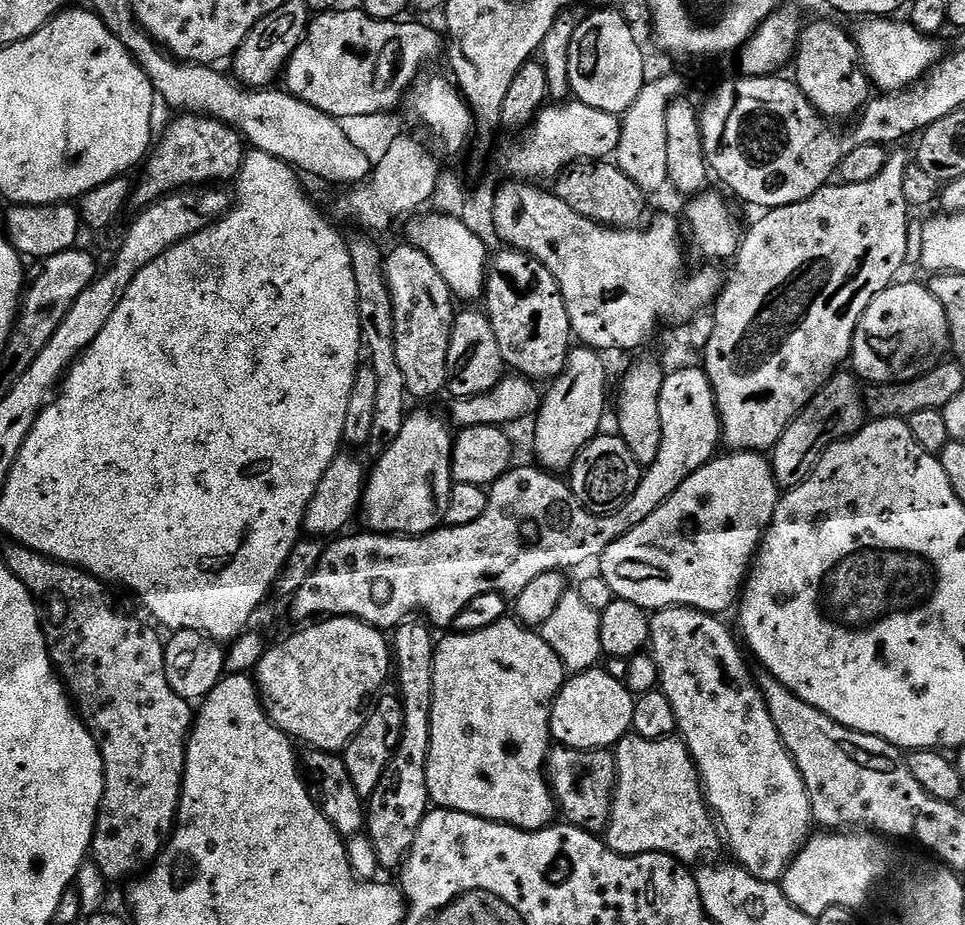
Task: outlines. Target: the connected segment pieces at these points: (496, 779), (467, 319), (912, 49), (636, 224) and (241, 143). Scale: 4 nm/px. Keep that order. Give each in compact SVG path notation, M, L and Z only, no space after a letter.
M515 619L512 620L500 620L497 624L490 625L489 628L480 628L477 632L464 632L461 636L448 636L444 641L441 639L439 643L437 643L436 657L434 658L434 706L432 707L432 725L430 726L430 750L428 751L428 761L426 762L426 786L428 787L428 799L437 808L449 808L455 812L465 812L466 814L480 816L483 820L497 820L500 824L513 824L514 827L521 828L527 832L537 832L540 828L549 827L558 816L556 800L552 796L551 786L548 785L546 765L548 763L548 753L554 744L552 738L552 704L556 700L556 696L560 693L560 688L565 682L566 673L562 662L558 658L558 654L554 654L554 650L550 650L550 646L544 641L543 635L541 635L539 631L529 628L517 622Z
M476 306L461 307L456 313L450 334L447 395L455 398L486 394L494 390L505 372L502 350L498 346L498 337L494 334L494 326L487 311L480 309L479 312Z
M872 18L860 28L860 33L855 33L854 39L856 47L860 50L860 59L863 63L864 70L868 74L869 81L873 85L876 84L881 93L885 92L900 92L904 88L909 88L911 84L915 84L917 80L924 79L928 71L934 67L935 64L940 63L942 59L942 51L940 52L940 40L924 36L917 31L912 24L905 22L900 18Z
M608 160L576 161L575 164L569 164L560 172L554 184L554 194L561 198L566 206L598 224L617 228L639 228L649 215L649 197L615 163Z
M180 114L175 118L177 120L161 136L159 133L143 165L144 173L140 181L135 181L134 200L140 206L155 204L157 200L181 190L216 186L221 183L219 180L235 181L240 175L240 167L244 165L246 141L235 128L229 124L219 124L207 116Z

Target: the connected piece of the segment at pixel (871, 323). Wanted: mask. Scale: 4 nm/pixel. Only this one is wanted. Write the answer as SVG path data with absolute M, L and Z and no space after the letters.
M893 283L892 287L879 292L856 327L850 368L861 381L891 384L907 377L919 360L926 359L940 343L945 343L948 319L942 310L942 302L934 298L931 287L900 283Z

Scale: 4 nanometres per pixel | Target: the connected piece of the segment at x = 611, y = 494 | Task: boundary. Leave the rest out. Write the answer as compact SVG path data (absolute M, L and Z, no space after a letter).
M619 434L612 436L597 435L584 447L570 469L570 487L573 494L584 503L586 508L597 514L620 508L632 497L633 490L639 484L642 475L642 465L630 454L630 446Z

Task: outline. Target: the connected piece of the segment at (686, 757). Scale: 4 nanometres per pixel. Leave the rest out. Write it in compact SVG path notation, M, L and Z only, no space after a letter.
M635 734L624 736L614 746L614 755L616 758L616 793L612 799L612 813L608 819L606 829L606 843L610 850L614 850L623 856L641 856L651 852L661 852L667 856L673 856L689 866L699 865L701 862L712 862L717 859L720 848L722 852L722 836L718 831L717 821L708 807L707 800L704 799L704 790L700 782L700 772L696 769L696 763L692 760L690 750L684 745L684 741L679 738L669 738L666 740L651 740L642 738Z

